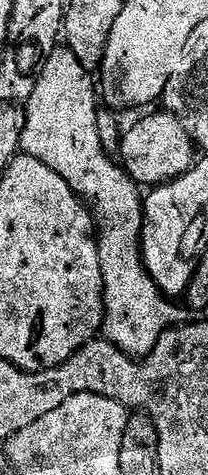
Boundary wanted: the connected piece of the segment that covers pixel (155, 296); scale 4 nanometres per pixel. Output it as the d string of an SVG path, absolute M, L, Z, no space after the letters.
M65 46L55 48L44 66L42 76L28 98L22 152L56 170L64 182L86 201L98 233L98 253L102 271L102 297L106 313L102 315L101 335L124 354L147 356L168 331L187 319L185 307L177 308L171 297L158 289L142 261L142 206L140 186L117 159L106 153L102 132L98 129L100 92L91 69L85 68Z

